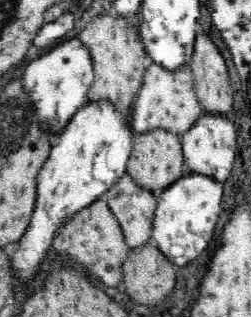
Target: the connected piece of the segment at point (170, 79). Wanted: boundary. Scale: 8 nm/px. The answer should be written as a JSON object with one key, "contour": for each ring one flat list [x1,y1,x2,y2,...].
{"contour":[[151,62,142,77,142,84,132,110,132,126,135,132,149,132,153,128,164,128,169,132,185,133,199,118,202,110,188,64,176,70,167,70]]}

